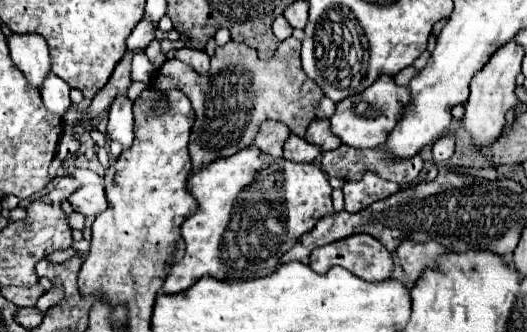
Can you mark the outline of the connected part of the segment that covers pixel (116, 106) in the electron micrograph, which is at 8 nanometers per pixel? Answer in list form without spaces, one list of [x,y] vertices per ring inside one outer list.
[[[118,96],[110,110],[108,110],[108,140],[116,140],[122,144],[122,148],[130,148],[134,140],[134,116],[132,116],[132,102],[126,96]]]

